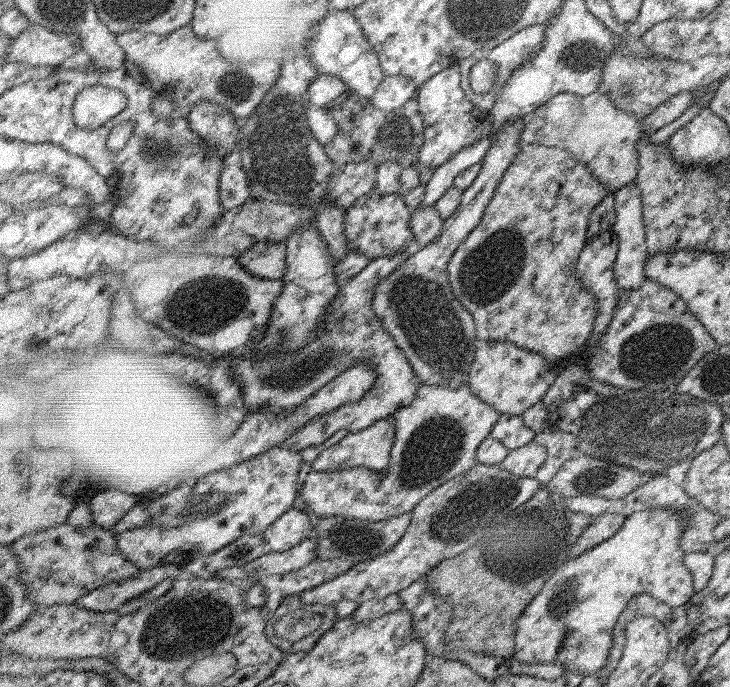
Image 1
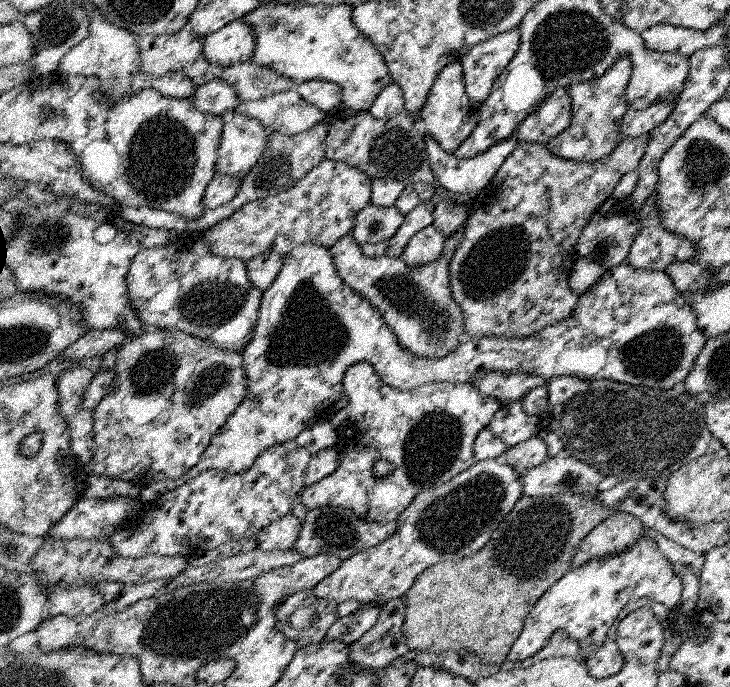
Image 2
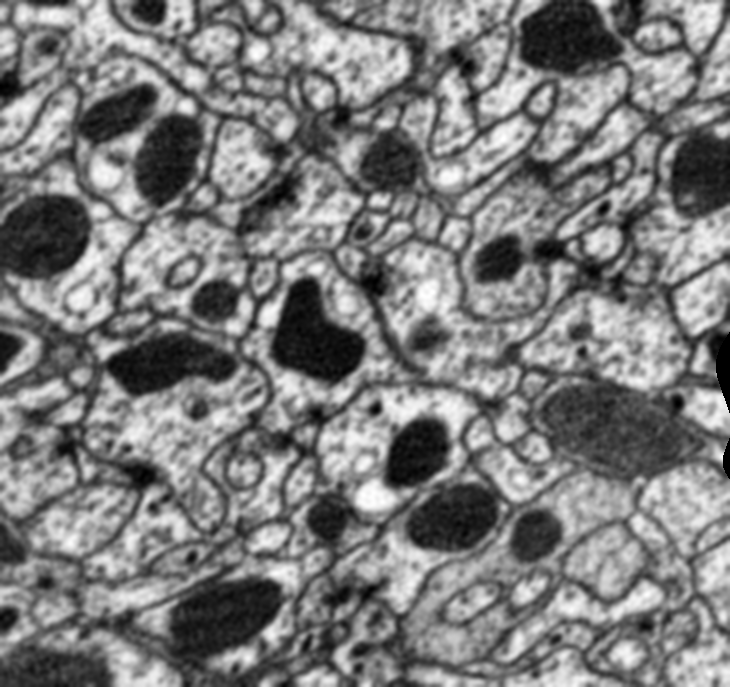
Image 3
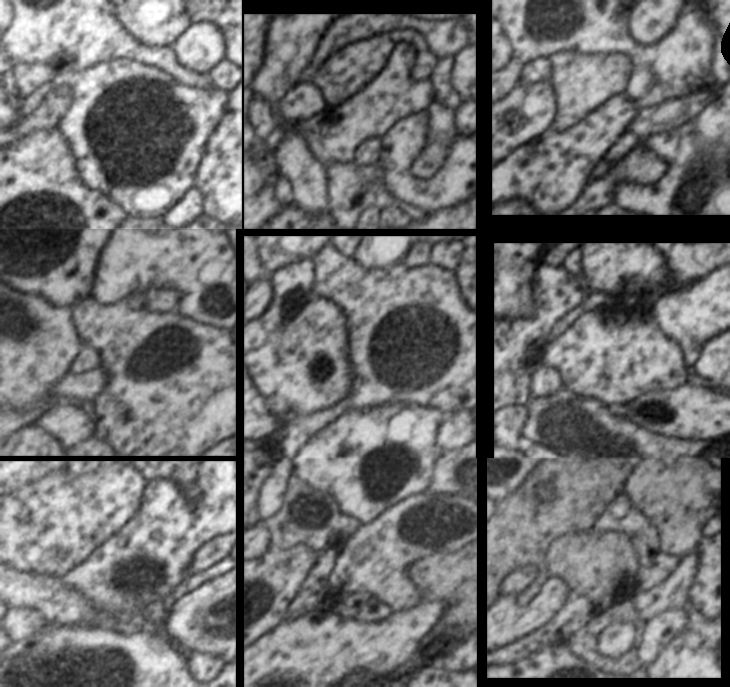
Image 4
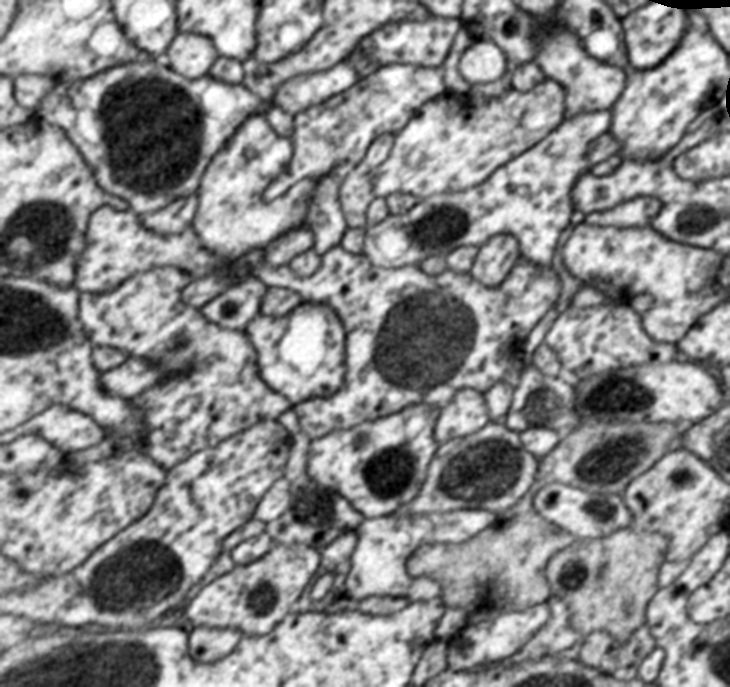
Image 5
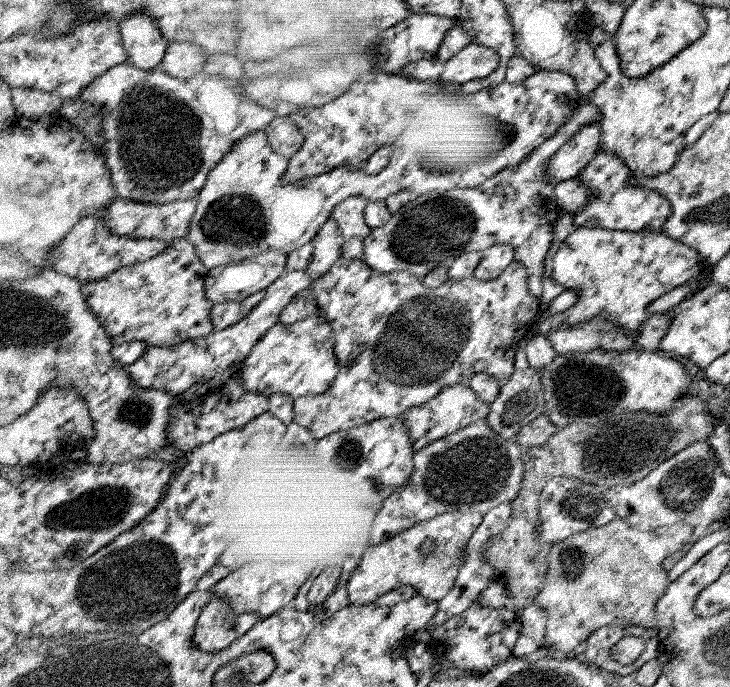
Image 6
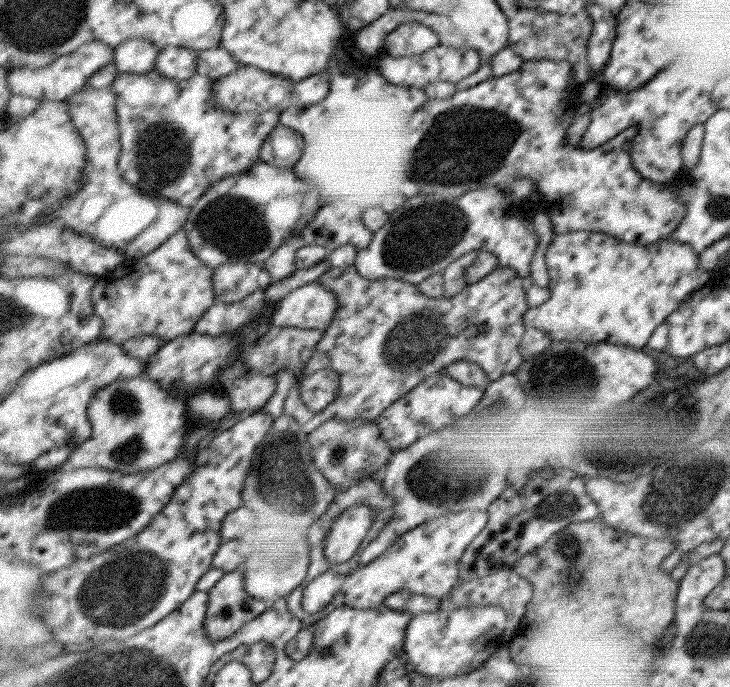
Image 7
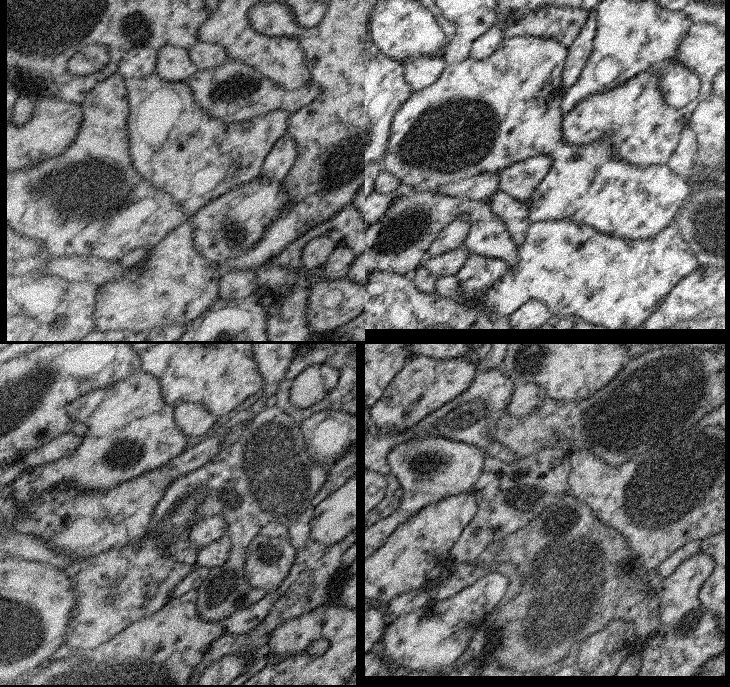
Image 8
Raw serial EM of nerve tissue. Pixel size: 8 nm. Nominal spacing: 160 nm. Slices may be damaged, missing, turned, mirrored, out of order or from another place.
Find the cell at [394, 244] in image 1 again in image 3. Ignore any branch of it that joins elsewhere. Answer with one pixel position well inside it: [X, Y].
[369, 225]

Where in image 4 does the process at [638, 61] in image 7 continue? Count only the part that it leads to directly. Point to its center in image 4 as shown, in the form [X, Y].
[653, 18]

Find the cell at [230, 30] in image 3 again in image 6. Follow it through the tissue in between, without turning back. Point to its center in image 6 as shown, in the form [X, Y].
[185, 60]

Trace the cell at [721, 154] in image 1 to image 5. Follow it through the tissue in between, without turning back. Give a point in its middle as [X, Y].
[718, 215]

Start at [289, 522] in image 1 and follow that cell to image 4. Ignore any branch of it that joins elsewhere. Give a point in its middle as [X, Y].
[252, 544]

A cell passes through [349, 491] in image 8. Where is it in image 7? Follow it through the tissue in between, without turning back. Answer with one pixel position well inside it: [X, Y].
[352, 527]

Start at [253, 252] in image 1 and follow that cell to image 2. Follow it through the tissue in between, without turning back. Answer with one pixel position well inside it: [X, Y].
[264, 269]

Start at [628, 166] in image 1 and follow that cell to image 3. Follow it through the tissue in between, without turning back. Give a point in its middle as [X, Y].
[583, 103]

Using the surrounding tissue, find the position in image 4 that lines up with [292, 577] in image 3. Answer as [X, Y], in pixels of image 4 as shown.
[282, 577]

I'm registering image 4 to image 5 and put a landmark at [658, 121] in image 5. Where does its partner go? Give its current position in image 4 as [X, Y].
[662, 106]

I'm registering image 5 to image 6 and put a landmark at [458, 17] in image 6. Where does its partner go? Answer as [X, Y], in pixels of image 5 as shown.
[458, 17]

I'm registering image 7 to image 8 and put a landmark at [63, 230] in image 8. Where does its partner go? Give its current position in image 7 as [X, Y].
[56, 233]

